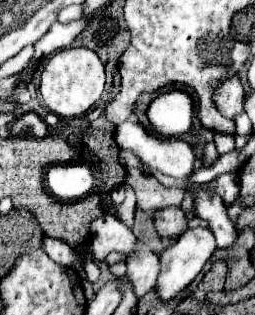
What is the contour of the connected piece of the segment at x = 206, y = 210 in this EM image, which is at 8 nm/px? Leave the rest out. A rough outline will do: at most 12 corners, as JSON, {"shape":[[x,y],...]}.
{"shape":[[195,191],[195,217],[205,219],[221,249],[233,245],[233,229],[223,199]]}

